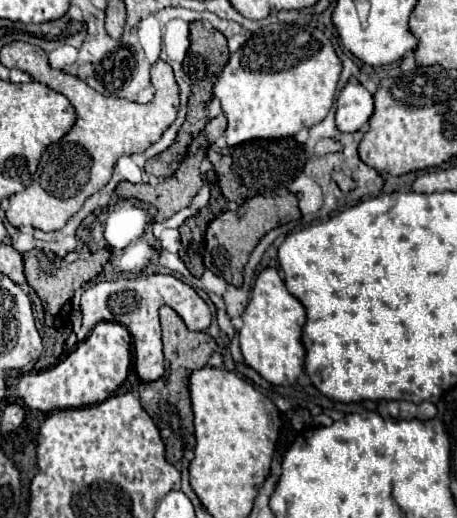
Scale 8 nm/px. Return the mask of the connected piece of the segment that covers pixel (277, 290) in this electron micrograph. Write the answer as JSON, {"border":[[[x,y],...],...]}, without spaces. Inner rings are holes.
{"border":[[[275,268],[263,270],[255,280],[251,302],[247,304],[243,314],[243,328],[239,330],[239,342],[245,362],[271,384],[295,384],[295,380],[303,374],[305,362],[305,346],[301,342],[305,320],[305,306],[293,294],[289,294],[279,272]]]}

